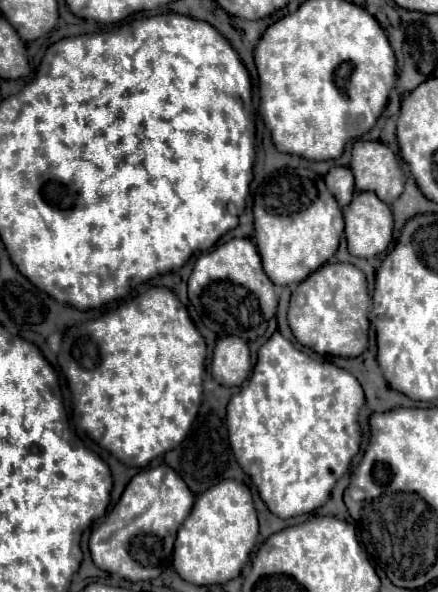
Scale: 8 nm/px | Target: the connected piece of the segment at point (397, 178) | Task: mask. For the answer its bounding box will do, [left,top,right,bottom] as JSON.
[351,141,403,203]

